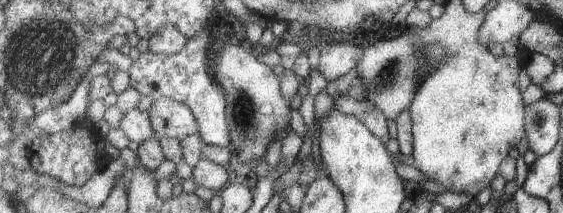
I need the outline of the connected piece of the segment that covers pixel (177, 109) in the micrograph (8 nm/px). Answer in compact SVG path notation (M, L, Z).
M162 96L149 110L156 136L183 140L200 133L195 112L185 103Z

